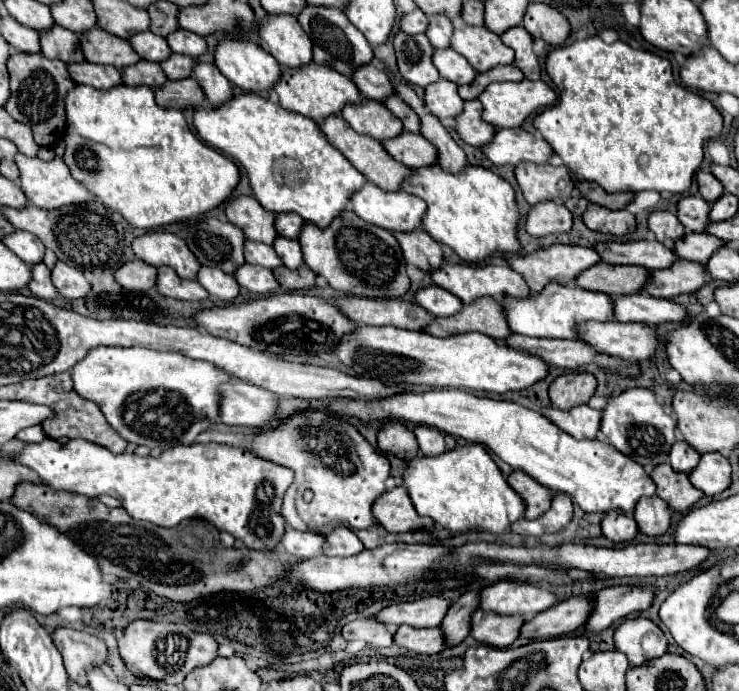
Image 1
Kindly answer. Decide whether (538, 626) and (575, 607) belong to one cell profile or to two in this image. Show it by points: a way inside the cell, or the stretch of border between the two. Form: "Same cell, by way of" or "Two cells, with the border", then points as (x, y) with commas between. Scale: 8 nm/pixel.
Same cell, by way of (574, 606)

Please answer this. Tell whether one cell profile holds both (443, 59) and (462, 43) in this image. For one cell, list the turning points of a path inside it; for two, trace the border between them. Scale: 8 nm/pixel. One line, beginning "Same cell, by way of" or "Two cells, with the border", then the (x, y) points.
Two cells, with the border (451, 47), (458, 54), (464, 56), (467, 63), (470, 63), (471, 67), (479, 73)

